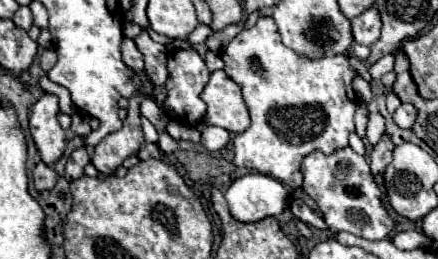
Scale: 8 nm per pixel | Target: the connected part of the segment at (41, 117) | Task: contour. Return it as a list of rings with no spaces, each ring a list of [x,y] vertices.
[[[45,93],[33,105],[31,115],[29,115],[29,127],[31,127],[33,141],[39,149],[43,163],[47,165],[57,163],[65,149],[65,131],[57,123],[57,117],[55,117],[57,113],[59,113],[57,97]]]

